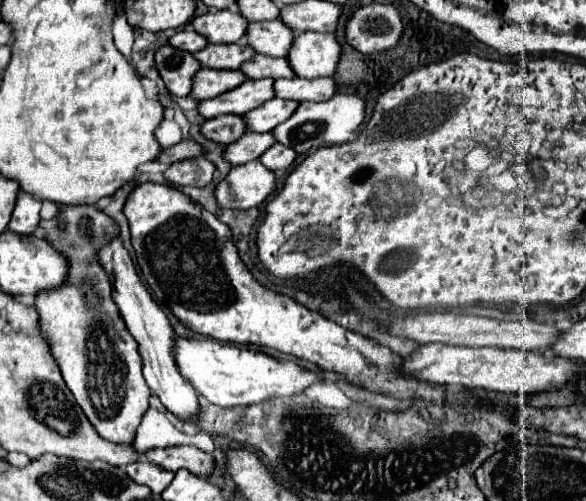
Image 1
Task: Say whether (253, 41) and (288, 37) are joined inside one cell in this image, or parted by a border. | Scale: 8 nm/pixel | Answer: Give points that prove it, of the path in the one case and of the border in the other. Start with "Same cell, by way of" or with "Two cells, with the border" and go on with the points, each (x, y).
Same cell, by way of (284, 40)

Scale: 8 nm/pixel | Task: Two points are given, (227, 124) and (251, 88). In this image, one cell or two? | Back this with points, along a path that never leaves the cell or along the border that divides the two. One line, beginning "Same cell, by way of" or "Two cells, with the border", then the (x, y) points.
Two cells, with the border (207, 120), (227, 114), (238, 114), (244, 116)

